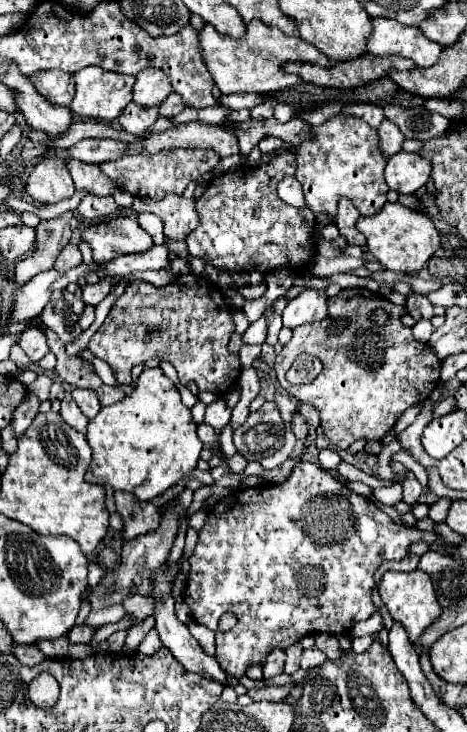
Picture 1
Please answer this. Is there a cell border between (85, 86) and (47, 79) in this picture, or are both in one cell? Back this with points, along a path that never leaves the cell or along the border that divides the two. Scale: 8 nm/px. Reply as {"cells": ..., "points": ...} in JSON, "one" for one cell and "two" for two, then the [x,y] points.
{"cells":"two","points":[[69,106],[75,94],[75,84],[72,75]]}

